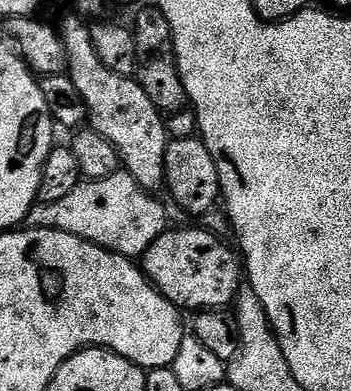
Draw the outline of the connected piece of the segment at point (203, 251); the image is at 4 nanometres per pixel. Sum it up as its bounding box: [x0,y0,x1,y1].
[143,227,242,311]

